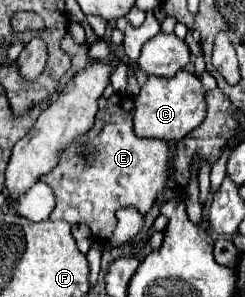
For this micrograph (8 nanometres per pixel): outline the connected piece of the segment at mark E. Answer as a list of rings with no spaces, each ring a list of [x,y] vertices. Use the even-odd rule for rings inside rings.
[[[114,94],[112,98],[100,98],[100,108],[96,114],[96,124],[92,130],[74,140],[64,152],[58,166],[42,176],[42,180],[54,190],[56,208],[50,214],[50,220],[66,220],[68,224],[86,224],[92,230],[94,240],[102,242],[108,240],[116,226],[118,218],[116,212],[120,208],[136,208],[140,214],[148,214],[152,204],[156,202],[158,194],[164,192],[166,182],[170,178],[170,146],[166,140],[142,140],[136,138],[132,130],[132,116],[134,116],[134,100],[126,94]]]

